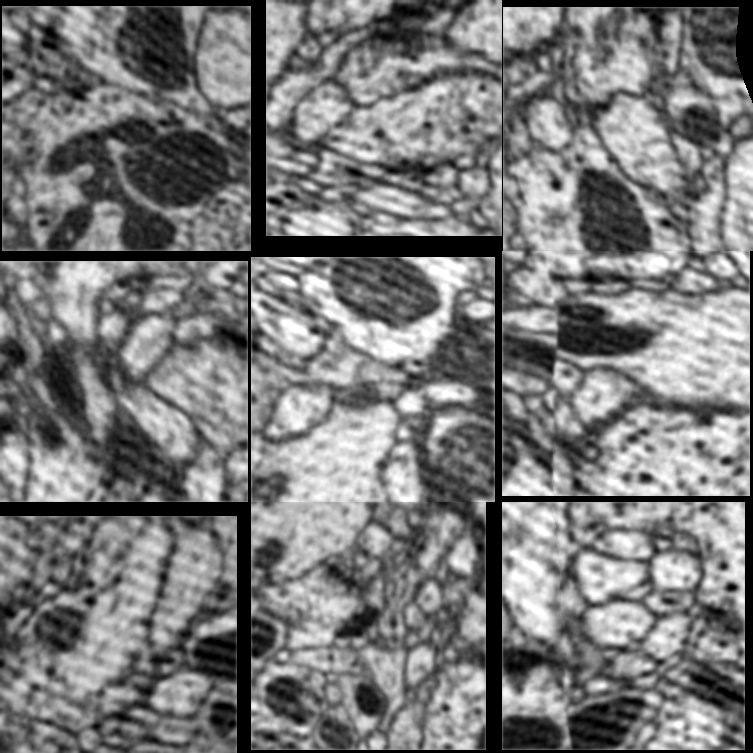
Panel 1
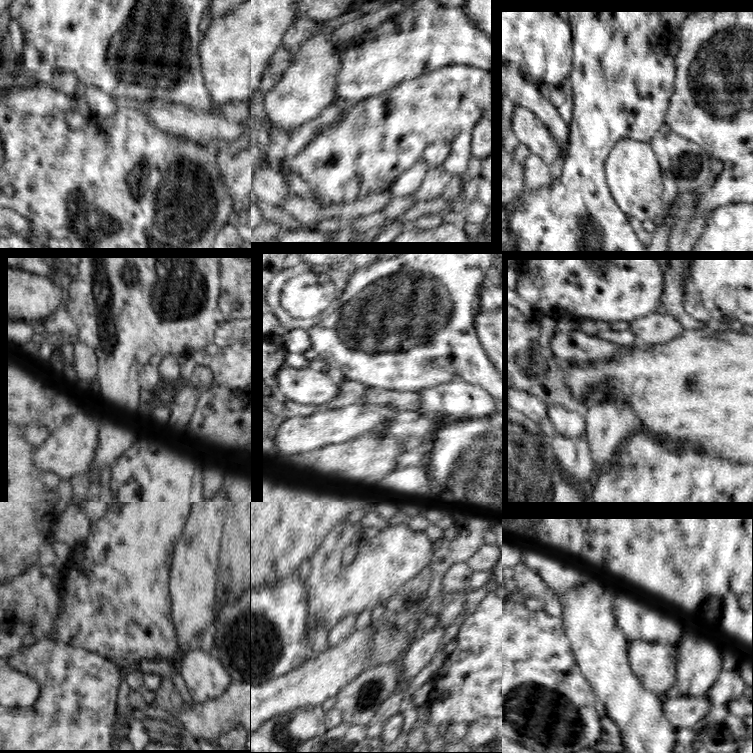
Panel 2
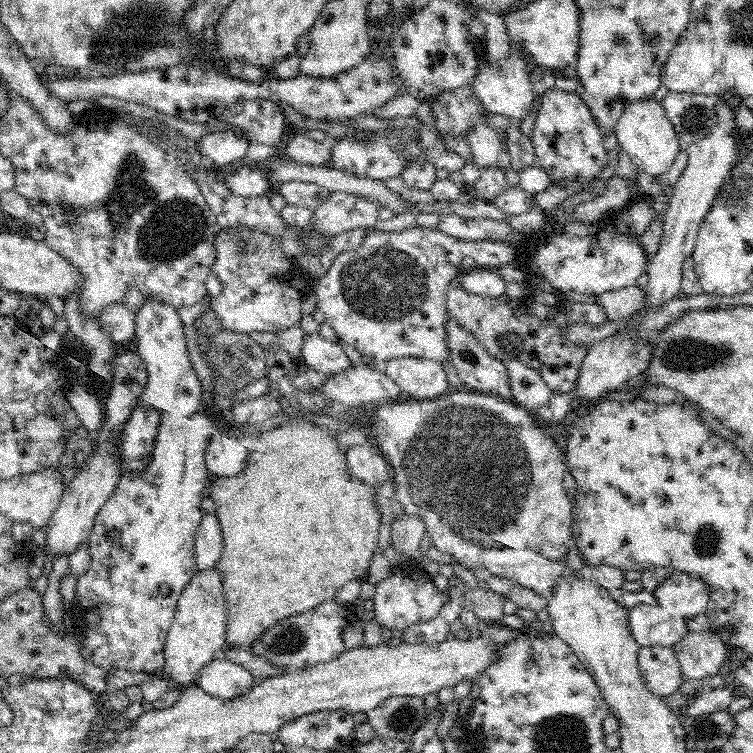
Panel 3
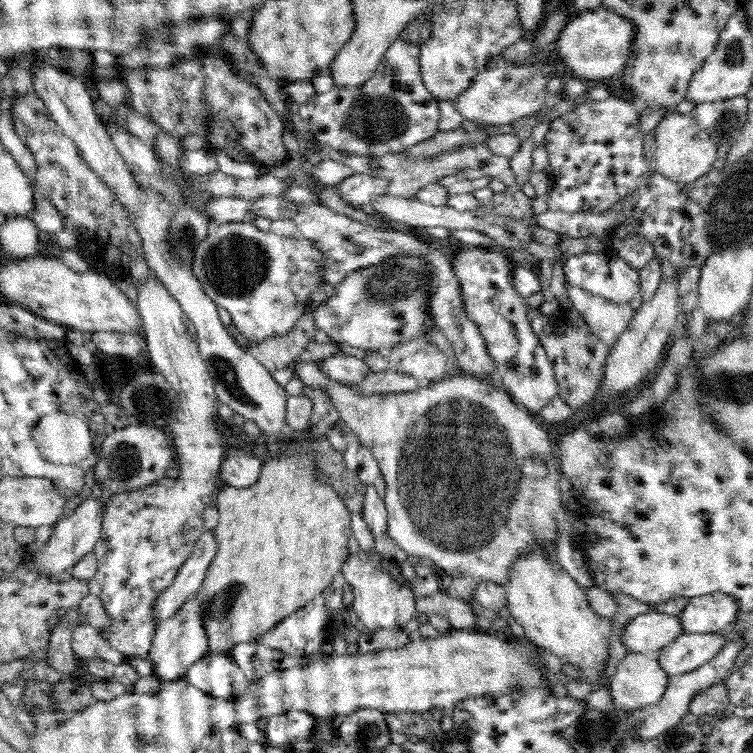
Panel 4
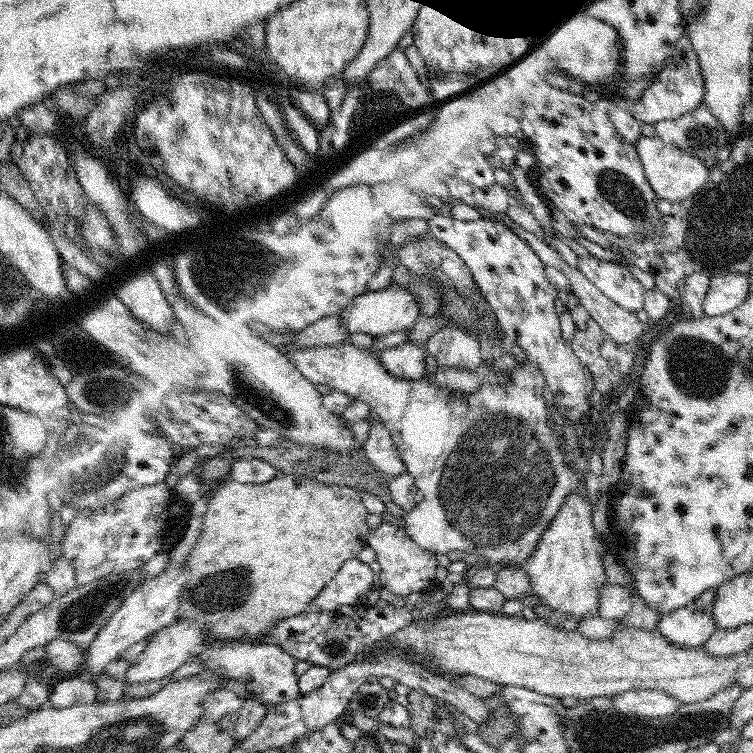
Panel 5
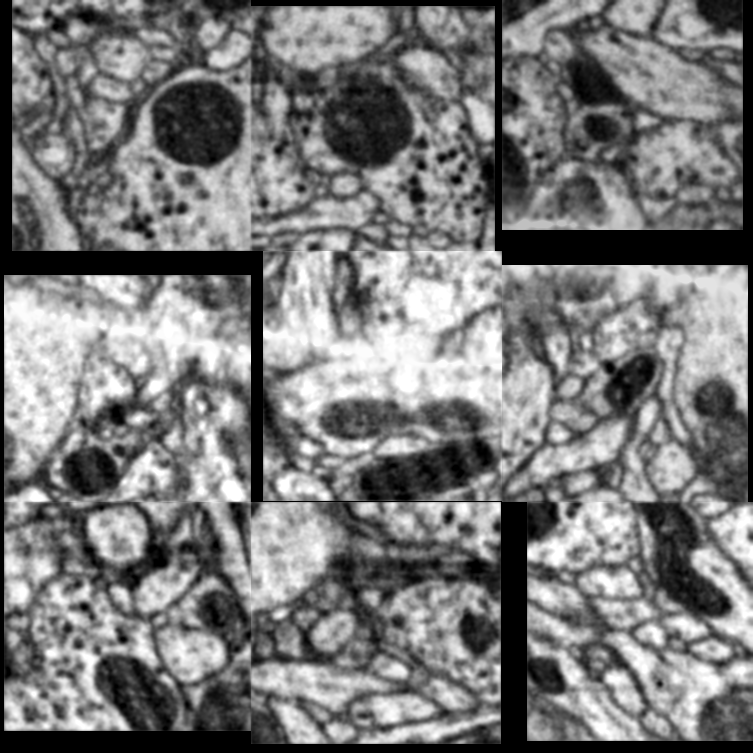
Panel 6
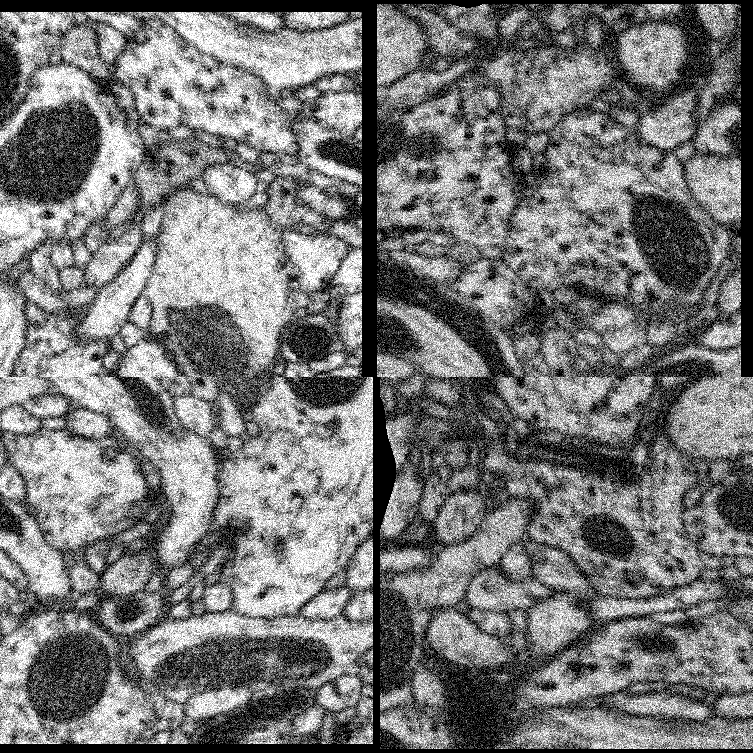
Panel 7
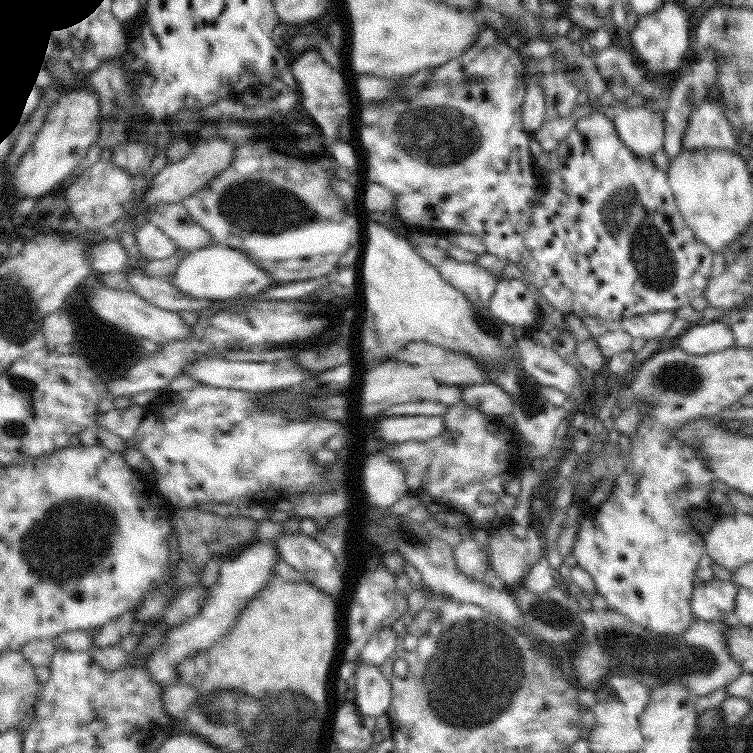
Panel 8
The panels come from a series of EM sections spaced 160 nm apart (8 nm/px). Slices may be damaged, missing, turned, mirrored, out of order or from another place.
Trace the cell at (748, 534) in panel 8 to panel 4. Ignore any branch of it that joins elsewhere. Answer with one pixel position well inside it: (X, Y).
(708, 614)

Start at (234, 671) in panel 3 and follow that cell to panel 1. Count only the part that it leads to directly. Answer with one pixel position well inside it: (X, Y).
(182, 694)

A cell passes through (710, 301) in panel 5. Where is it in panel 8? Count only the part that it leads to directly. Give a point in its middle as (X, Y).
(706, 339)

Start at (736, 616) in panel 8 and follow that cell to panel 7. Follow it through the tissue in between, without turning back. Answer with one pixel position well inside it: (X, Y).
(361, 605)

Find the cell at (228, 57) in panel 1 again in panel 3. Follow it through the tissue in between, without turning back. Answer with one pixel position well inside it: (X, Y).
(262, 24)

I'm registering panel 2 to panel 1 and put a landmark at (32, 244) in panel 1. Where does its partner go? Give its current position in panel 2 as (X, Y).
(87, 290)

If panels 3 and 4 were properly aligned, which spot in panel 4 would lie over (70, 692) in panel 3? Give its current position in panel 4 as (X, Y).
(60, 669)

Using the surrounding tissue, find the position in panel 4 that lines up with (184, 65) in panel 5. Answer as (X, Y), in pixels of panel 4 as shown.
(183, 51)

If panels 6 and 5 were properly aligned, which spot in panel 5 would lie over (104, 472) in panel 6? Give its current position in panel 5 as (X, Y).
(346, 656)

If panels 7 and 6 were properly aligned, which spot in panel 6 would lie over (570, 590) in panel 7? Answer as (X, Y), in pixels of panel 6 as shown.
(432, 712)

